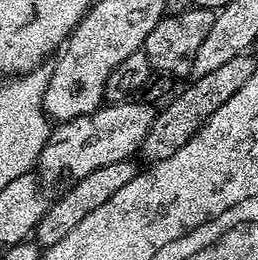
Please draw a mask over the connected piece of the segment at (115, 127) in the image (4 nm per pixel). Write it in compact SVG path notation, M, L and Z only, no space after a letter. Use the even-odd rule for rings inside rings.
M130 99L123 103L106 104L92 115L82 115L69 122L56 124L39 153L35 166L38 178L44 184L53 183L67 171L69 178L76 179L102 165L132 158L155 123L156 114L154 104L145 103L141 99Z

